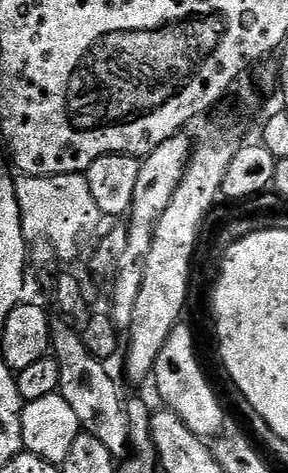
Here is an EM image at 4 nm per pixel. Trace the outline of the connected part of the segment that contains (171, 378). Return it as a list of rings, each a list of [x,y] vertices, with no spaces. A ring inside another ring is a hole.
[[[179,325],[172,329],[164,349],[158,354],[154,362],[152,383],[158,386],[158,395],[175,411],[177,418],[192,433],[201,437],[208,435],[217,436],[222,427],[222,407],[218,404],[218,395],[210,388],[202,367],[198,364],[198,355],[194,352],[194,335],[186,328]]]

